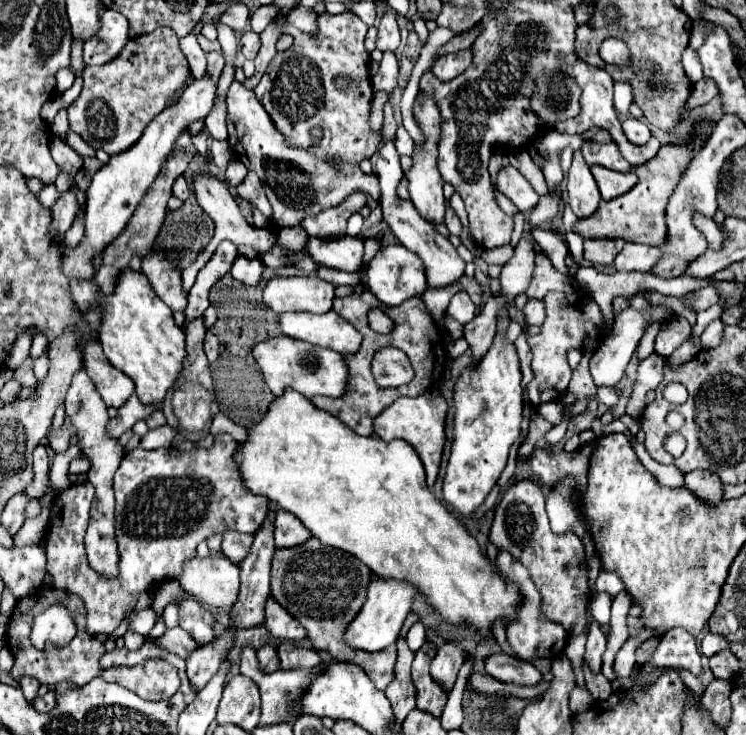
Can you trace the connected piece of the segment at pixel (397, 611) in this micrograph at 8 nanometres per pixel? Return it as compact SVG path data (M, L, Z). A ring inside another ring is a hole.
M373 578L369 588L367 588L367 600L359 614L349 622L345 630L345 644L355 650L367 650L367 652L379 652L391 646L399 630L403 626L403 620L407 618L411 610L411 602L417 596L417 590L409 586L407 582L397 582L397 580L385 580L385 578Z

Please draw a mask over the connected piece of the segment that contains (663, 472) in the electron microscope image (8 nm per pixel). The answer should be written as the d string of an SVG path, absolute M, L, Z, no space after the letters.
M629 434L629 438L631 438L633 446L635 446L635 452L637 452L639 460L643 462L643 466L649 470L649 474L651 474L659 484L663 484L663 486L667 486L667 488L681 488L681 486L685 484L685 482L683 482L683 472L681 472L677 466L655 462L655 460L647 454L647 450L637 442L635 436Z

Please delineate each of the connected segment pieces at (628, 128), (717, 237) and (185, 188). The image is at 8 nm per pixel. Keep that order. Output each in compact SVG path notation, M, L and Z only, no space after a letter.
M635 118L623 120L623 130L625 130L627 138L629 138L633 144L645 144L645 142L651 138L649 128L647 128L643 122L635 120Z
M695 212L695 214L693 214L693 224L695 224L697 230L705 236L705 240L707 240L707 244L709 244L711 250L721 250L721 246L723 246L723 236L721 236L719 226L713 222L713 218L707 218L707 216Z
M179 176L173 184L173 196L177 196L179 200L187 200L187 196L191 194L189 190L189 184L187 184L187 178L185 176Z

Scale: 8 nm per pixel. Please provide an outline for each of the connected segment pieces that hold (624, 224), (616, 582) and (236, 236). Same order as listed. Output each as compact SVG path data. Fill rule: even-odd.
M703 124L697 130L697 138L691 140L685 146L663 146L653 158L653 162L647 162L645 166L637 166L635 174L639 176L639 182L629 194L623 194L621 198L615 198L613 202L601 202L601 206L593 212L593 216L577 220L573 226L573 232L581 234L583 238L623 238L625 242L645 244L645 246L661 246L665 242L665 206L669 200L669 194L673 194L675 184L681 180L681 174L685 172L685 166L693 160L693 154L703 146Z
M601 572L599 578L597 578L597 584L595 584L595 590L597 592L609 592L611 596L617 596L621 590L625 590L625 584L621 580L621 576L617 576L615 572Z
M197 170L193 174L193 192L197 196L197 202L203 208L203 212L207 216L211 216L211 220L215 222L215 231L210 243L199 253L197 259L182 272L183 290L187 293L194 285L199 270L210 260L221 241L231 240L235 246L243 246L245 244L245 246L251 246L251 248L255 248L259 252L267 252L273 246L273 242L277 240L271 230L267 230L267 228L253 228L251 224L245 222L245 218L241 216L239 206L237 206L235 198L231 196L227 184L223 180L219 180L213 172L209 172L209 170Z

